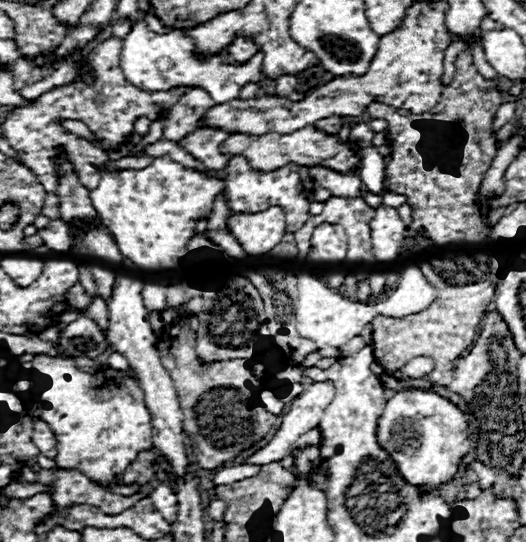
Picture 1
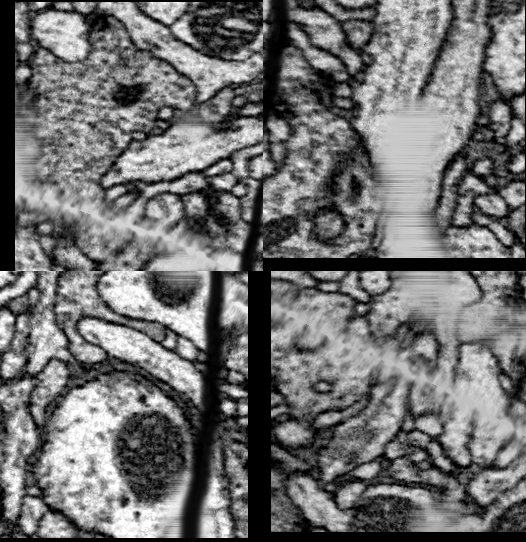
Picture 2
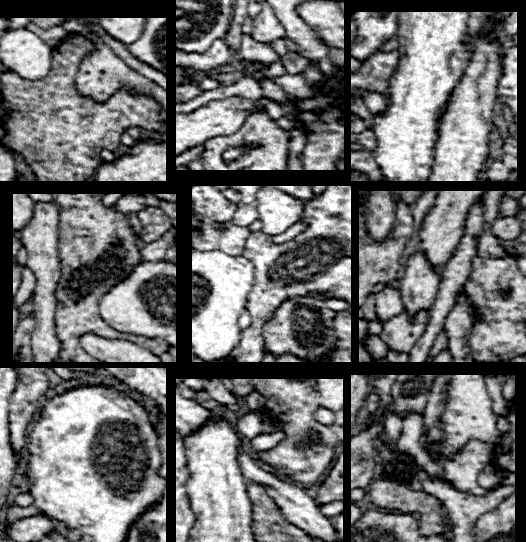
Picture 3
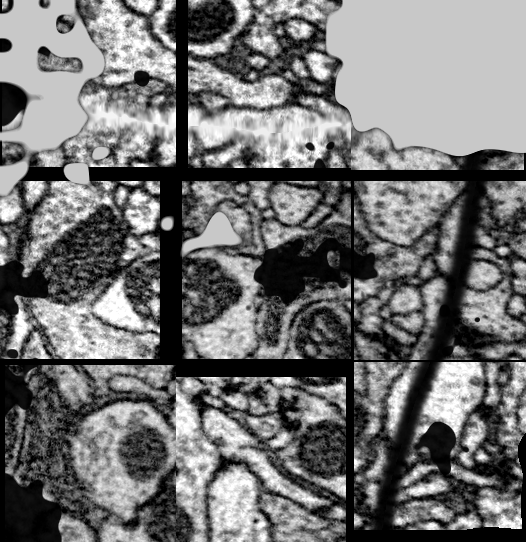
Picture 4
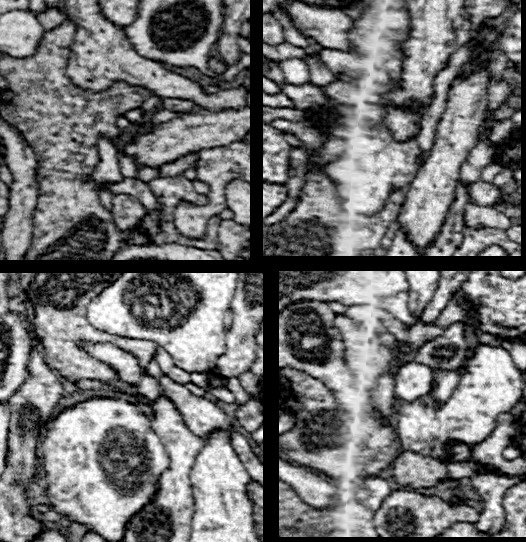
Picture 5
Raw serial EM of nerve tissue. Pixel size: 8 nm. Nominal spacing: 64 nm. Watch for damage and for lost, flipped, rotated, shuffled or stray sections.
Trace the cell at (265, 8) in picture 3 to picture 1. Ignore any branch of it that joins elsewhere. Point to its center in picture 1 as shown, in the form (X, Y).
(242, 50)

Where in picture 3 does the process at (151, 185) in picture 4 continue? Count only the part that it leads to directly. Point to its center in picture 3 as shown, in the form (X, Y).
(60, 133)

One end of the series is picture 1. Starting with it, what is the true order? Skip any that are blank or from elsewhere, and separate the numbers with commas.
1, 4, 5, 3, 2

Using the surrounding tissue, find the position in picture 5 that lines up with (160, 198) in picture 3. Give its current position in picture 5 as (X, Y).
(134, 183)

